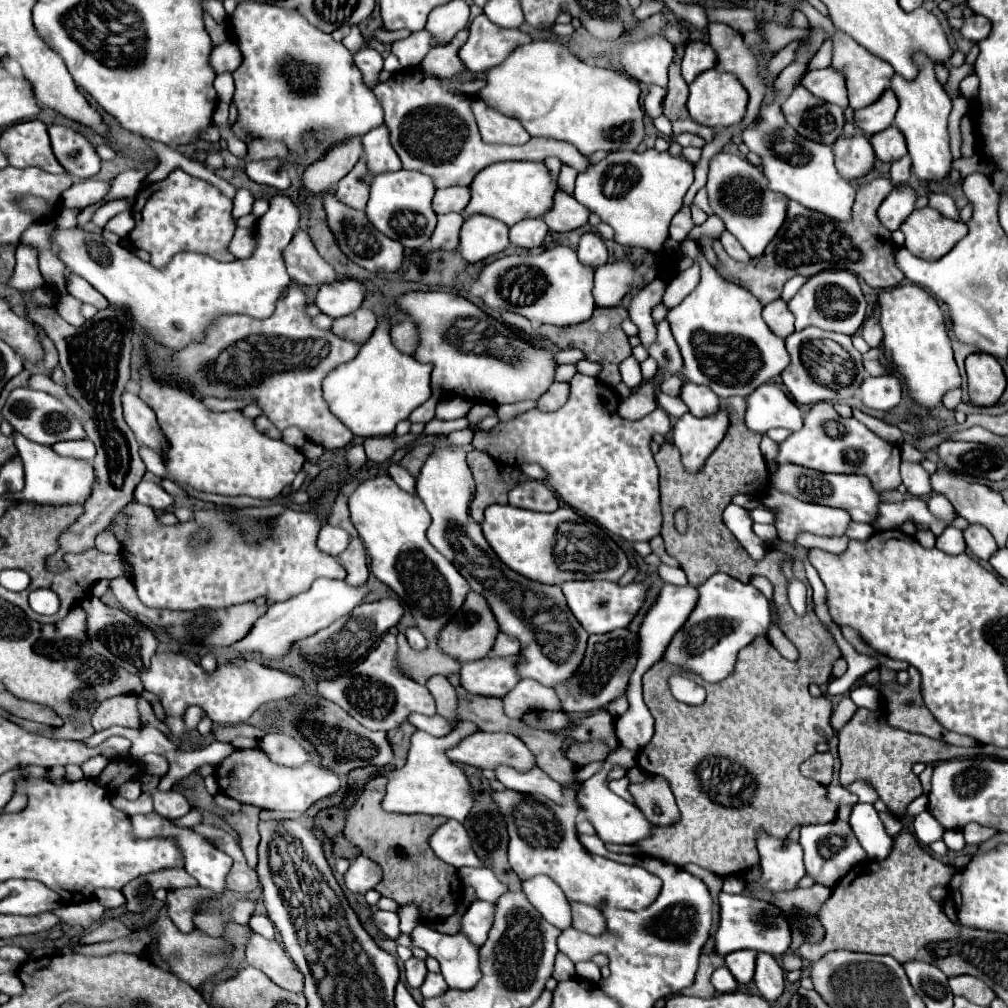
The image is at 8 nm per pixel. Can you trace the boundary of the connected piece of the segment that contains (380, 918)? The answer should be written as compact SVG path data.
M378 910L374 914L374 922L376 926L390 938L398 938L400 936L400 918L398 918L398 912L384 912L384 910Z

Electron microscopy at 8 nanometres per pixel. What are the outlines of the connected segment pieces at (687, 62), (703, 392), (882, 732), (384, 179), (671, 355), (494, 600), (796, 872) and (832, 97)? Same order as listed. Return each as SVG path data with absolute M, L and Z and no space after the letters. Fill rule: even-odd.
M688 42L682 58L682 78L690 84L698 74L716 66L716 52L706 42Z
M686 382L682 386L680 398L684 400L684 404L690 408L690 412L694 416L716 414L720 410L720 406L722 406L722 400L708 386L694 384L694 382Z
M858 708L852 720L840 730L838 734L838 756L840 756L840 784L848 786L854 780L870 780L880 796L880 800L892 810L894 814L904 814L908 804L922 794L920 780L912 772L912 766L916 762L932 764L932 762L944 762L952 758L970 758L978 754L990 756L990 746L976 746L976 748L962 748L962 746L948 746L942 740L934 740L922 734L904 732L900 728L892 728L886 720L886 708L868 710Z
M396 170L390 174L378 174L370 188L370 200L368 200L368 220L388 238L400 240L402 246L408 248L420 248L430 240L430 234L436 226L436 212L432 208L436 186L434 178L414 172L414 170Z
M666 320L658 324L658 338L656 342L648 348L650 356L658 362L658 368L664 370L666 374L678 374L682 370L682 356L678 350L678 344L672 338L670 326Z
M436 434L432 448L434 452L424 462L416 480L416 494L432 516L432 524L428 528L430 544L456 566L474 592L488 600L500 624L500 632L520 640L520 678L534 678L550 688L566 682L566 678L578 670L578 662L584 658L588 632L570 614L560 586L528 580L504 566L482 536L480 524L470 518L470 502L476 488L466 454L472 450L472 446L456 446L446 440L446 434Z
M764 830L756 834L756 846L760 852L762 878L760 886L766 890L792 890L806 874L802 860L802 846L784 838L774 838Z
M832 66L822 68L822 70L810 70L804 78L802 84L816 96L824 98L826 102L838 104L842 108L848 106L848 94L846 94L846 82L844 76L834 70Z

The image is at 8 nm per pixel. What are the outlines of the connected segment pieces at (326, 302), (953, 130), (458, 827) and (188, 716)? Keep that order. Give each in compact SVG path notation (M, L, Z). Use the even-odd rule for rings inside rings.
M338 276L336 282L320 286L318 296L316 296L316 306L332 316L332 318L340 318L346 314L352 314L354 310L360 308L362 300L366 296L366 284L358 282L354 278L346 278L346 276Z
M958 96L952 101L952 110L950 112L950 116L948 117L950 142L952 142L952 136L954 136L954 134L958 134L958 136L962 138L960 132L960 122L967 112L967 107L967 100L962 96Z
M448 820L442 824L430 838L430 846L438 858L442 858L446 864L452 864L454 868L462 866L482 866L484 862L474 854L470 834L466 834L466 828L460 822Z
M190 706L190 708L186 710L186 714L184 714L184 722L186 722L186 726L188 726L190 730L196 730L198 722L202 720L202 716L204 716L204 710L202 710L202 708Z

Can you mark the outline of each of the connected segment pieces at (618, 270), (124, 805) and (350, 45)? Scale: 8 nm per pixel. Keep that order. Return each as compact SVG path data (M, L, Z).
M616 260L600 266L594 276L596 306L618 306L622 298L642 282L638 268L630 260Z
M146 792L138 800L134 800L134 802L128 802L124 798L116 798L116 806L122 808L124 812L128 812L130 816L132 814L146 814L146 812L152 812L154 810L152 808L152 798L148 798Z
M352 28L352 32L342 38L342 44L344 44L350 52L356 52L358 48L364 46L364 38L362 38L362 34L360 34L358 28Z

